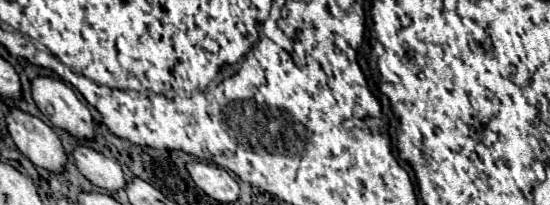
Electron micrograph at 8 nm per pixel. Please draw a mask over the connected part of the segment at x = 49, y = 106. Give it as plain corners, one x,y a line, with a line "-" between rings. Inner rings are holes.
38,76
32,80
32,98
54,126
70,132
74,138
94,140
98,136
90,110
78,100
68,84

